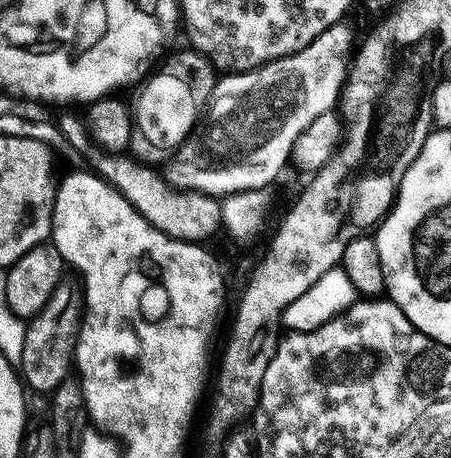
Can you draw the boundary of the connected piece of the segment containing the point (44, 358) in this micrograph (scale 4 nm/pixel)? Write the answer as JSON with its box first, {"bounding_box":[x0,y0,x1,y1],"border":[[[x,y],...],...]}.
{"bounding_box":[18,280,84,395],"border":[[[61,280],[60,285],[54,287],[54,295],[50,295],[46,307],[27,322],[18,372],[31,392],[33,389],[36,393],[51,395],[61,383],[69,380],[74,369],[76,338],[80,335],[80,319],[84,316],[84,294],[75,280],[68,280]]]}

